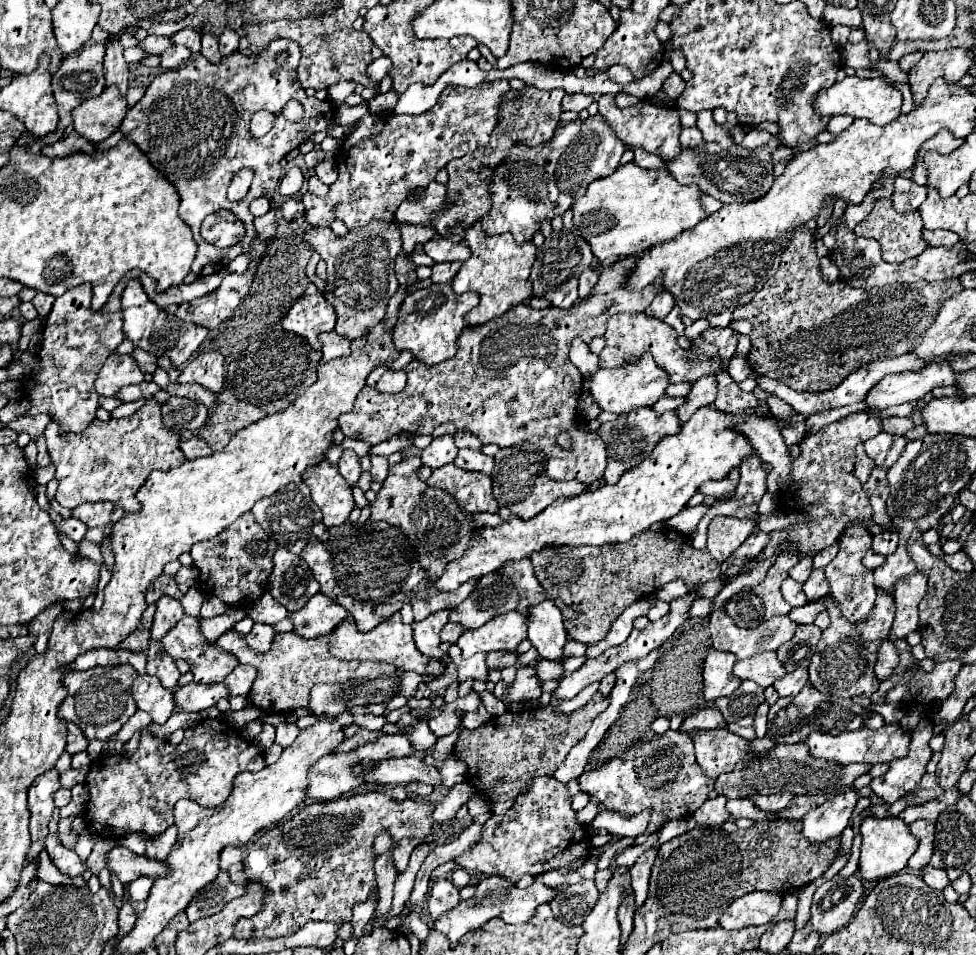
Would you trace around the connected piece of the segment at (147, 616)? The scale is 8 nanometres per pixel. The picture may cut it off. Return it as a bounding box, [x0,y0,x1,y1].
[118,604,156,652]

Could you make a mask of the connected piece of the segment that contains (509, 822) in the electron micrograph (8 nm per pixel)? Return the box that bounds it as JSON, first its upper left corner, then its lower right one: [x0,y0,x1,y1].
[454,776,588,882]

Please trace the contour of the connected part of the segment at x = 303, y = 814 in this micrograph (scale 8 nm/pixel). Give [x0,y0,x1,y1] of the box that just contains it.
[234,792,432,938]

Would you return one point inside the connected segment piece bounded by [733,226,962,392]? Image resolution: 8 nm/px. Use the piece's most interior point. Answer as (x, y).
(802, 328)

